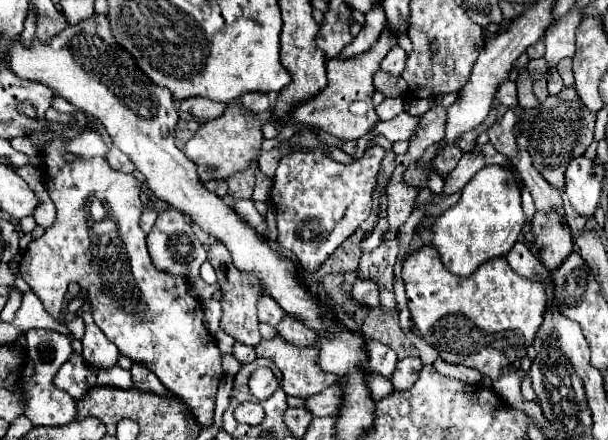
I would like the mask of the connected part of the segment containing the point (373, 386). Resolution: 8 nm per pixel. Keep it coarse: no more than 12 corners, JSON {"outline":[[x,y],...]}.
{"outline":[[367,373],[367,385],[375,401],[395,391],[383,375]]}

